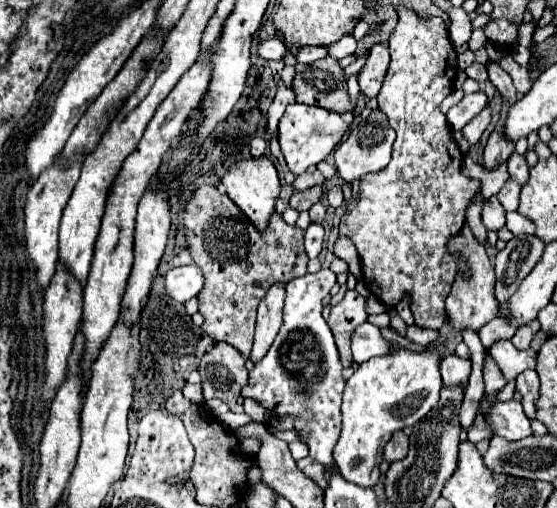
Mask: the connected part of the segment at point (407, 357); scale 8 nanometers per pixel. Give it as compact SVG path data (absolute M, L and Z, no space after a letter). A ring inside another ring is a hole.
M394 345L394 353L362 363L346 381L342 399L342 431L334 447L334 461L344 479L360 487L374 487L382 473L382 449L394 431L420 421L436 403L442 389L440 349L412 353Z

